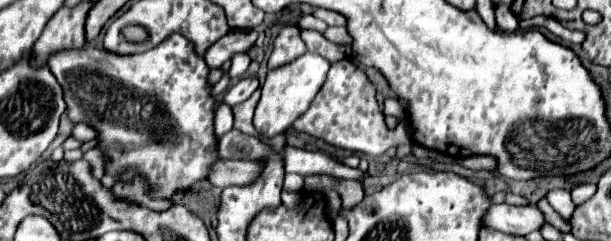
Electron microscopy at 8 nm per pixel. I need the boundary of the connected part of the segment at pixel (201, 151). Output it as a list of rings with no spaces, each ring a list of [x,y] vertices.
[[[170,35],[168,39],[164,39],[164,43],[160,43],[160,47],[154,47],[154,49],[148,49],[148,51],[136,53],[136,55],[116,55],[116,53],[110,53],[106,49],[96,49],[96,47],[60,51],[48,59],[48,67],[64,89],[64,101],[68,105],[70,121],[72,123],[84,123],[96,131],[98,149],[106,155],[106,175],[114,175],[114,177],[118,177],[118,181],[132,181],[134,177],[142,177],[148,181],[148,195],[152,199],[172,199],[178,193],[186,193],[194,183],[208,179],[208,175],[212,173],[212,165],[216,161],[220,161],[218,137],[212,131],[212,117],[216,115],[218,101],[216,101],[216,97],[212,97],[212,85],[208,83],[210,67],[202,55],[196,55],[192,41],[182,39],[182,35]]]

